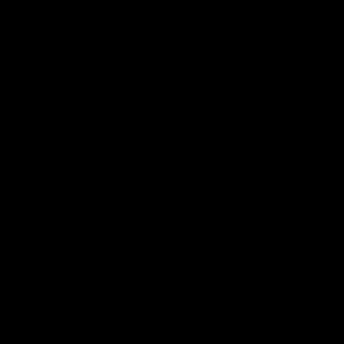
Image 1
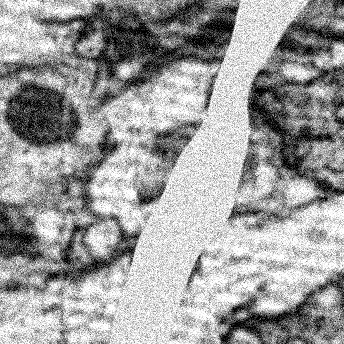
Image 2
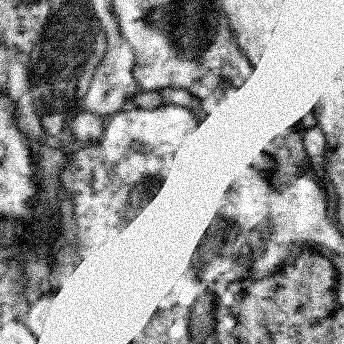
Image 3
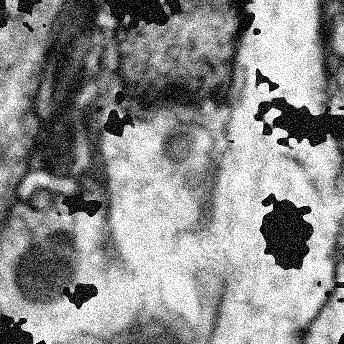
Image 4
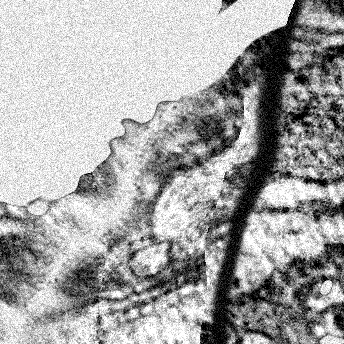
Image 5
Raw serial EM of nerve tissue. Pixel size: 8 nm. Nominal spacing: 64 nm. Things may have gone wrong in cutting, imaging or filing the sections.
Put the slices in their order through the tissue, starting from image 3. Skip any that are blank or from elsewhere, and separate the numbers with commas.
3, 5, 2, 4

